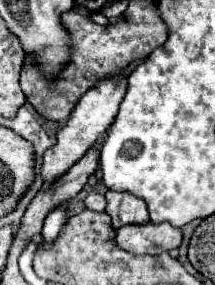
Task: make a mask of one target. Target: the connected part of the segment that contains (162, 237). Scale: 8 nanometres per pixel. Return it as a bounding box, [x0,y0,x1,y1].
[115,223,181,255]

